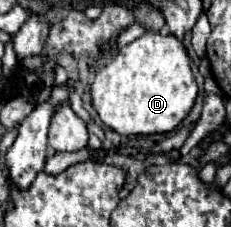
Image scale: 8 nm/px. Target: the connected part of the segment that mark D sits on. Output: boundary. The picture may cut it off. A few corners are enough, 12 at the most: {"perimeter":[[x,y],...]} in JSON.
{"perimeter":[[146,32],[96,72],[120,136],[172,132],[198,86],[184,44]]}

